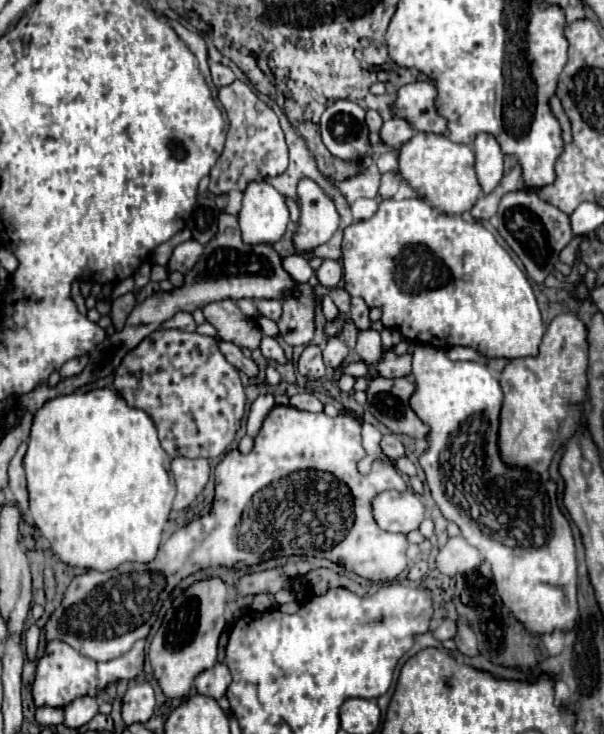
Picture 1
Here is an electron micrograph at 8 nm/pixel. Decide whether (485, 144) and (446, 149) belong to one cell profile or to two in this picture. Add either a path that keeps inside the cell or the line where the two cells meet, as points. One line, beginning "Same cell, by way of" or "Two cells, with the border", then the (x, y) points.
Two cells, with the border (473, 147), (475, 154), (474, 170), (476, 171), (476, 176), (478, 177), (480, 188), (482, 189), (481, 195)

